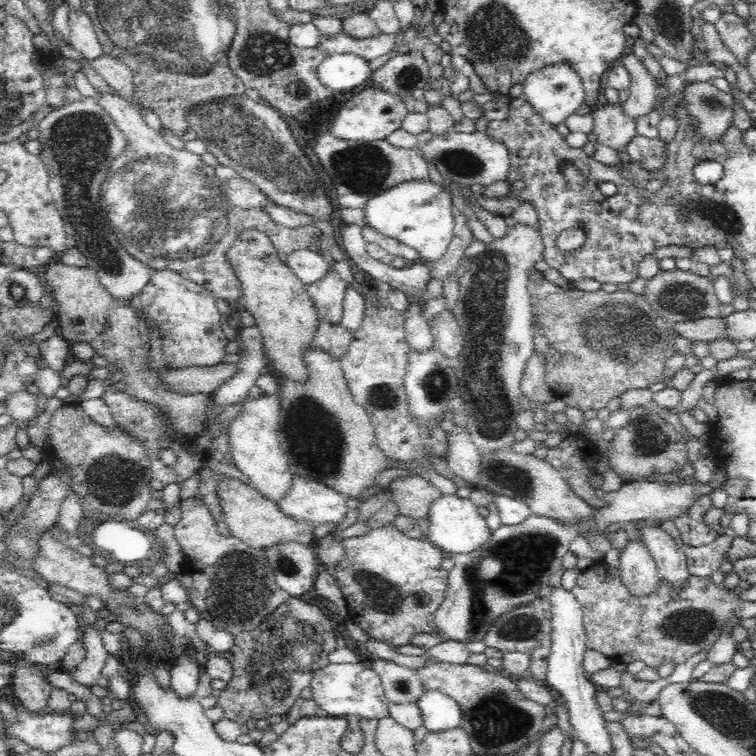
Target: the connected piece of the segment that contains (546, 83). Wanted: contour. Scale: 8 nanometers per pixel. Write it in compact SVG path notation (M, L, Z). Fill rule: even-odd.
M558 64L537 70L537 73L532 73L526 78L524 87L522 98L547 124L553 126L565 124L568 116L572 116L578 108L585 105L582 79L574 72L572 64Z

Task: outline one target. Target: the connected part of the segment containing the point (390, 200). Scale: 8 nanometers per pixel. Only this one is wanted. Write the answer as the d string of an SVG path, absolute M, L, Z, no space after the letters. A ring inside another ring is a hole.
M411 179L400 182L366 203L368 227L383 237L394 238L420 252L419 260L429 260L430 264L446 250L454 237L454 212L448 192L430 179Z

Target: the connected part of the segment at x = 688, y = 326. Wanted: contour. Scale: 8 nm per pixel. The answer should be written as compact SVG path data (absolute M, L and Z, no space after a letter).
M723 317L697 318L690 322L674 322L674 330L678 335L688 338L692 343L726 339L726 323Z

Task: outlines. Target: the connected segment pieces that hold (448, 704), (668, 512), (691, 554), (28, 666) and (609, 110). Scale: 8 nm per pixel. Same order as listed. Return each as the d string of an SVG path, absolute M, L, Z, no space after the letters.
M428 690L417 701L422 712L426 730L450 730L451 727L461 726L463 713L458 702L440 690Z
M630 481L629 484L622 484L616 491L607 492L604 499L607 502L598 510L596 521L600 523L614 524L614 522L637 521L638 519L650 518L651 515L657 515L658 518L673 520L676 516L684 514L690 510L690 506L696 502L698 496L694 492L692 484L659 484L654 481Z
M718 535L716 540L702 546L688 546L684 541L680 542L680 549L686 555L690 575L699 579L710 578L725 562L725 555L732 546L733 537L734 535Z
M18 655L10 665L13 667L11 684L14 685L14 693L20 702L19 710L28 710L35 716L40 716L42 710L48 712L47 702L53 688L44 674L53 667L22 660Z
M621 104L598 106L590 114L594 117L593 133L601 145L622 151L637 136L635 120L624 113Z

